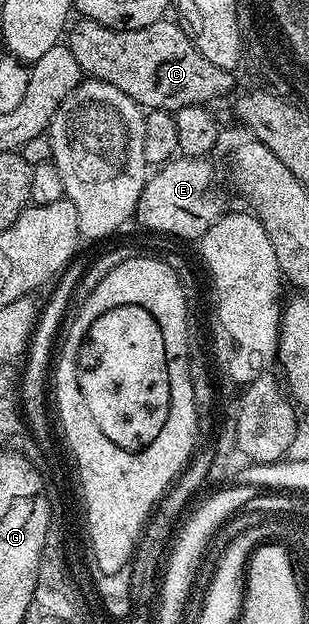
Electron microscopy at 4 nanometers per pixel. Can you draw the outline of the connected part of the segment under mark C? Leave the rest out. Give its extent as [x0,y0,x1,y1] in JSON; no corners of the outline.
[67,18,235,112]

